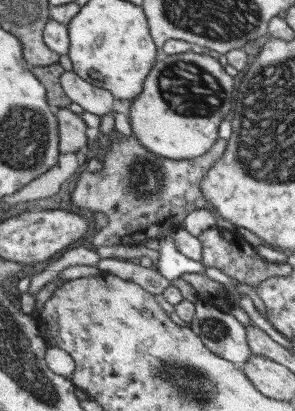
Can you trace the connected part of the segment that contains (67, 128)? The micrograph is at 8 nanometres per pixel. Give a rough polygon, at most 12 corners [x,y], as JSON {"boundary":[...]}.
{"boundary":[[68,108],[56,112],[58,152],[88,144],[84,120]]}

